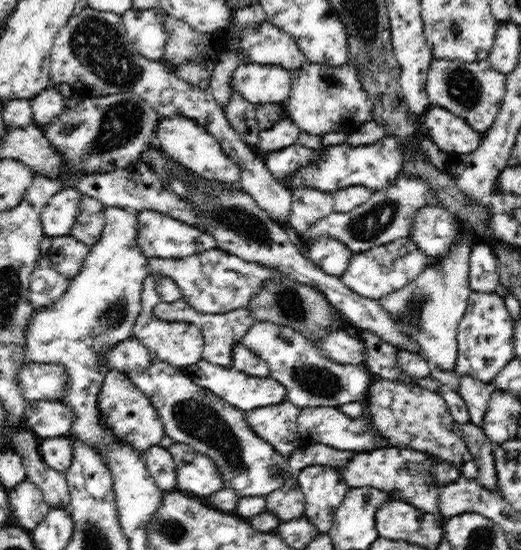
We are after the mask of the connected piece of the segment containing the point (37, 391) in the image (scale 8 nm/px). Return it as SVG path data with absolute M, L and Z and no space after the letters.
M30 363L18 368L18 385L22 387L22 395L26 401L32 404L34 401L62 401L64 392L66 392L66 382L68 382L68 373L60 363Z

